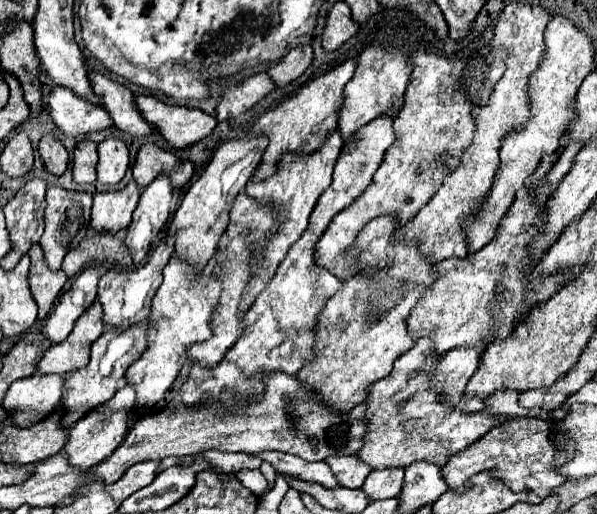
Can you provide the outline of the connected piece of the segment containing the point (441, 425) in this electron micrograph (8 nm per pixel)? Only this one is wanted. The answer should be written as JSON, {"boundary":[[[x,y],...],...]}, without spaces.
{"boundary":[[[430,338],[416,341],[414,349],[406,351],[398,361],[394,361],[394,369],[388,377],[372,385],[372,391],[366,397],[366,437],[362,439],[362,449],[358,449],[356,457],[370,465],[372,469],[390,469],[400,467],[406,469],[414,461],[430,461],[442,467],[448,455],[456,455],[464,451],[468,445],[478,441],[484,433],[488,433],[494,425],[498,425],[498,415],[508,417],[540,417],[548,419],[550,413],[540,409],[524,409],[518,405],[516,391],[498,391],[490,395],[484,403],[486,409],[476,415],[464,415],[456,409],[450,409],[442,403],[442,395],[428,387],[430,375],[434,371],[436,357],[430,353]]]}

